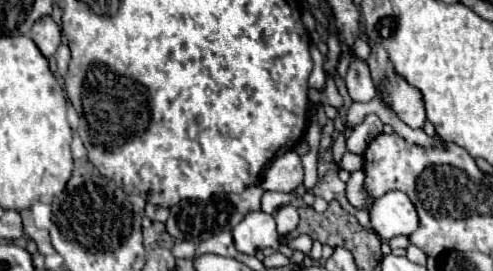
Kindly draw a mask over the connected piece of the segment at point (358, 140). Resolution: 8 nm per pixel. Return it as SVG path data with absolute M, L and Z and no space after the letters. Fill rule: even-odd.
M366 115L366 119L352 129L350 137L346 139L346 147L350 153L356 153L356 155L364 155L364 149L366 145L376 137L380 135L382 131L382 121L376 117L376 115Z

